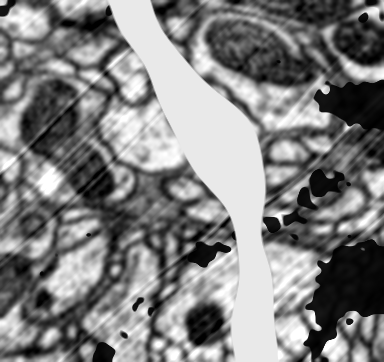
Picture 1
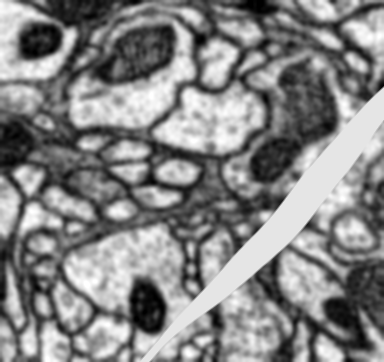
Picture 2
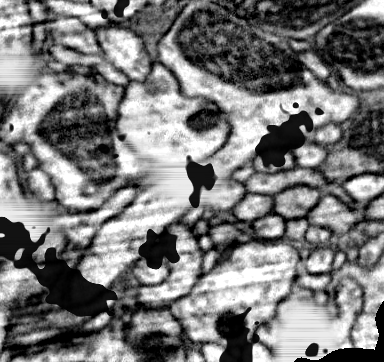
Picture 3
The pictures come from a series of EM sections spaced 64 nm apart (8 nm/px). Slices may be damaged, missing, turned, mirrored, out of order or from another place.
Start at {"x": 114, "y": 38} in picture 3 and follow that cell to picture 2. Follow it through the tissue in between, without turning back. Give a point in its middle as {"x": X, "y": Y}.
{"x": 218, "y": 56}

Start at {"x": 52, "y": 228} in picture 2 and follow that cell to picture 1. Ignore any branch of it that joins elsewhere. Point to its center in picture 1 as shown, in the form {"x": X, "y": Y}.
{"x": 369, "y": 222}

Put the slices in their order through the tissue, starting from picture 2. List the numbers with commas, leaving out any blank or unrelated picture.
2, 1, 3

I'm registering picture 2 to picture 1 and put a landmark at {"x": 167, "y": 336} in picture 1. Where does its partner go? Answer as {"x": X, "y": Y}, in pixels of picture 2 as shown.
{"x": 194, "y": 332}

